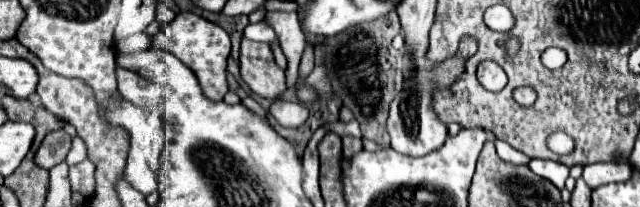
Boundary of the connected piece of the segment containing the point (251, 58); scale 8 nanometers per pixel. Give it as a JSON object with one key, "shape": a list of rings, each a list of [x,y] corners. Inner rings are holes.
{"shape":[[[242,37],[240,77],[252,93],[264,99],[276,99],[284,93],[284,71],[276,65],[268,43],[256,43]]]}

